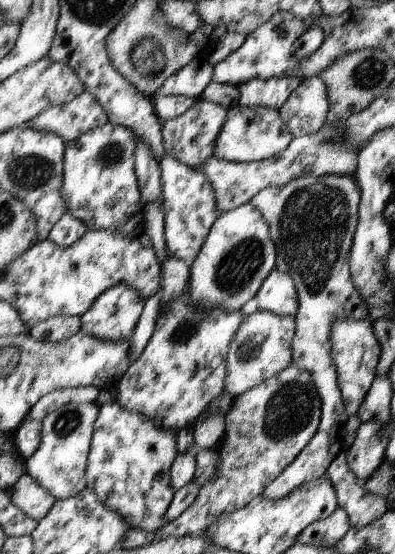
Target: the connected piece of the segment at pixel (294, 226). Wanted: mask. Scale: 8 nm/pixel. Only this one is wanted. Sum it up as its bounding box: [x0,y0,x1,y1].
[249,175,369,499]

